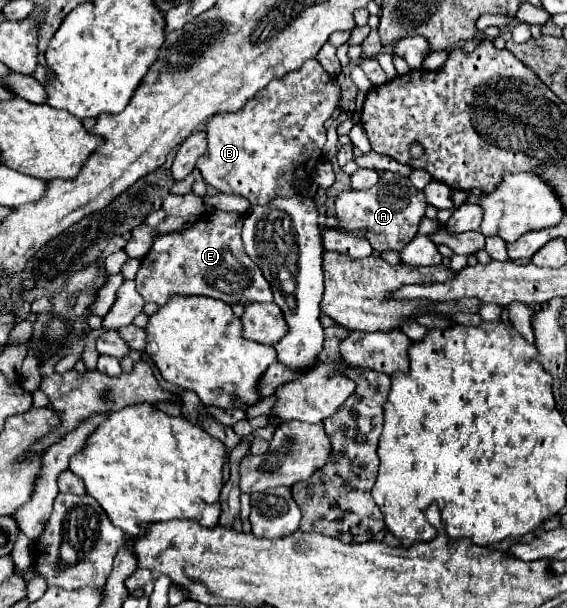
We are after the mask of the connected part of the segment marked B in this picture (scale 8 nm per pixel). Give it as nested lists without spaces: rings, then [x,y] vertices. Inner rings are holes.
[[[308,59],[304,67],[290,71],[284,79],[272,79],[272,83],[268,83],[268,87],[260,91],[260,95],[254,95],[244,105],[244,109],[236,113],[216,113],[206,123],[204,131],[208,149],[196,161],[196,169],[200,171],[202,179],[216,191],[246,197],[252,205],[266,205],[274,197],[292,197],[298,193],[292,183],[296,179],[310,179],[320,161],[322,147],[326,143],[324,121],[330,119],[336,111],[340,97],[338,79],[334,75],[328,75],[316,59]]]

